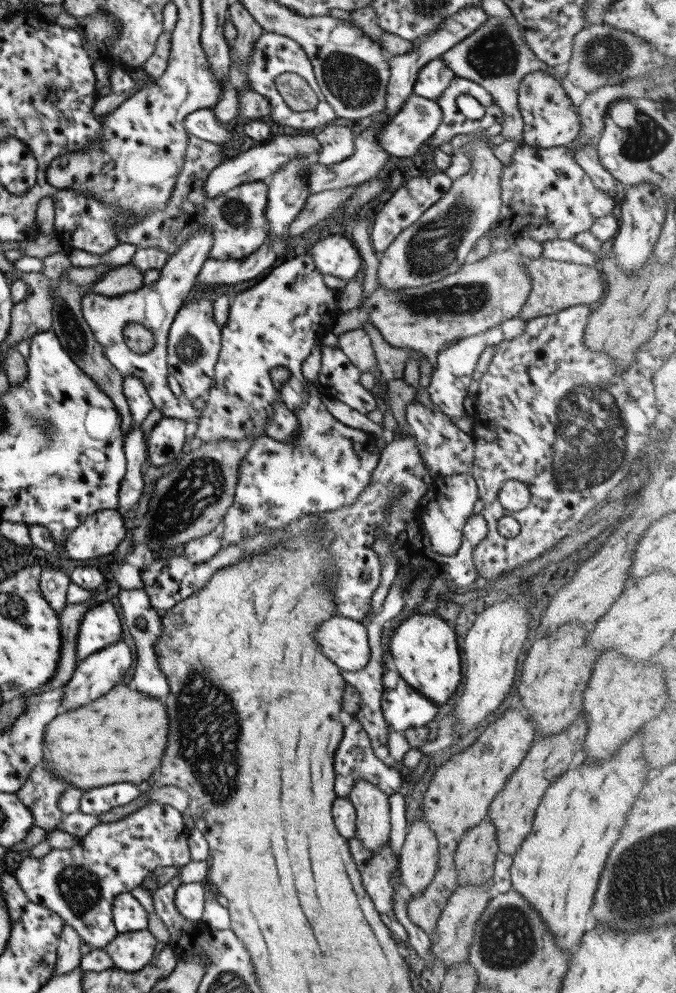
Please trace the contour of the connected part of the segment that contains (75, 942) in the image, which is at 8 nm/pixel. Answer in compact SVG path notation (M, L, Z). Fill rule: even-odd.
M63 922L56 946L56 962L53 975L60 975L73 970L80 963L82 940L77 932Z

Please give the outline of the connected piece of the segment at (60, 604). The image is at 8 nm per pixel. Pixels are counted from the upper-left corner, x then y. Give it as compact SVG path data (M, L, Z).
M43 568L40 572L39 590L41 596L59 616L66 605L66 590L70 584L70 578L63 571L55 568Z

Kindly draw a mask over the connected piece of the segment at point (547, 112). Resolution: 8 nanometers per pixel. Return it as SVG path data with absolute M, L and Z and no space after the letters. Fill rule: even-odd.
M543 71L525 74L518 88L517 102L523 121L523 144L534 147L568 147L579 134L580 126L575 107L572 106L559 81L552 75Z

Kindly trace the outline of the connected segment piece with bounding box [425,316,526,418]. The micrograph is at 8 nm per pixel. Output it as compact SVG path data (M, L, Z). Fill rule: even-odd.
M509 318L501 324L493 326L485 332L479 332L475 336L459 339L454 343L448 344L444 350L441 349L436 356L435 370L432 370L429 384L425 388L432 405L440 412L446 414L448 418L463 418L467 416L463 409L463 398L468 394L468 386L471 384L473 369L476 367L479 354L487 346L495 346L501 341L511 340L519 337L525 329L526 321L520 318Z

